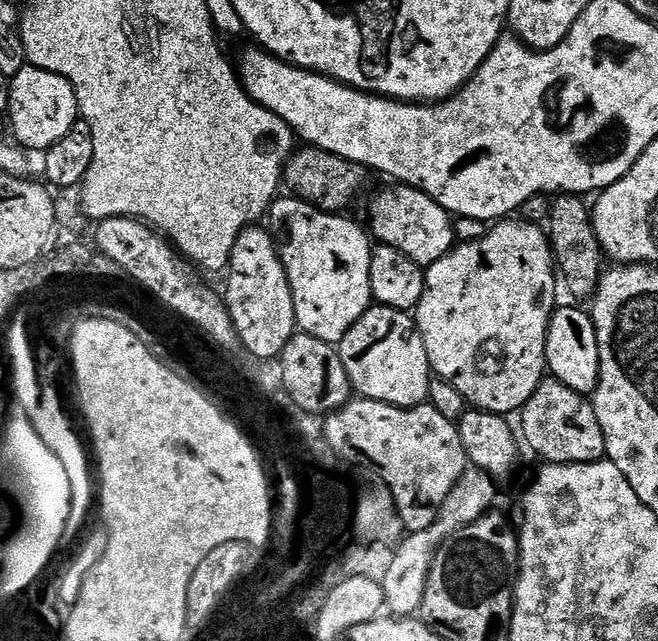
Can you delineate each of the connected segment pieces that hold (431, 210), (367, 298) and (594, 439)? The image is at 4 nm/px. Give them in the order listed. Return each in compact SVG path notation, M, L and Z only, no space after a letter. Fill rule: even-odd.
M388 186L368 204L368 224L371 235L386 246L402 250L406 258L414 258L418 266L429 268L438 258L452 251L458 237L452 229L453 217L434 198L430 198L417 188L407 186Z
M291 194L273 200L270 209L270 228L278 241L280 261L284 263L290 282L297 329L333 346L339 345L340 340L346 338L358 318L362 318L362 314L374 304L370 290L370 258L374 240L363 227L360 229L346 217L335 212L323 212L304 200L297 200Z
M544 379L524 404L518 419L523 443L525 440L541 456L541 461L589 464L605 459L606 438L602 434L602 425L598 423L598 414L594 414L591 399L578 390L570 390L570 386L566 386L561 380Z

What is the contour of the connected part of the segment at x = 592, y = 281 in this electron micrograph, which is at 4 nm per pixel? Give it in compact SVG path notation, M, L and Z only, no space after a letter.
M560 194L553 199L550 219L548 221L549 243L552 245L554 260L557 265L559 275L561 276L569 292L580 300L587 301L595 295L597 286L600 284L600 277L604 273L604 255L603 248L598 242L596 231L593 228L591 209L585 205L583 197L576 194Z

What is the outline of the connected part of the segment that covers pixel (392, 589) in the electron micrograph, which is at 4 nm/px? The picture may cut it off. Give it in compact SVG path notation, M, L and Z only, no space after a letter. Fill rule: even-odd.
M472 466L464 477L456 484L456 489L440 509L438 518L426 530L405 535L399 541L398 547L391 553L389 568L382 581L384 585L384 602L387 611L397 618L412 618L420 612L422 598L426 594L428 572L436 557L436 551L443 546L458 530L462 530L479 516L485 515L493 507L496 500L497 481L487 472ZM400 548L400 549L399 549Z

